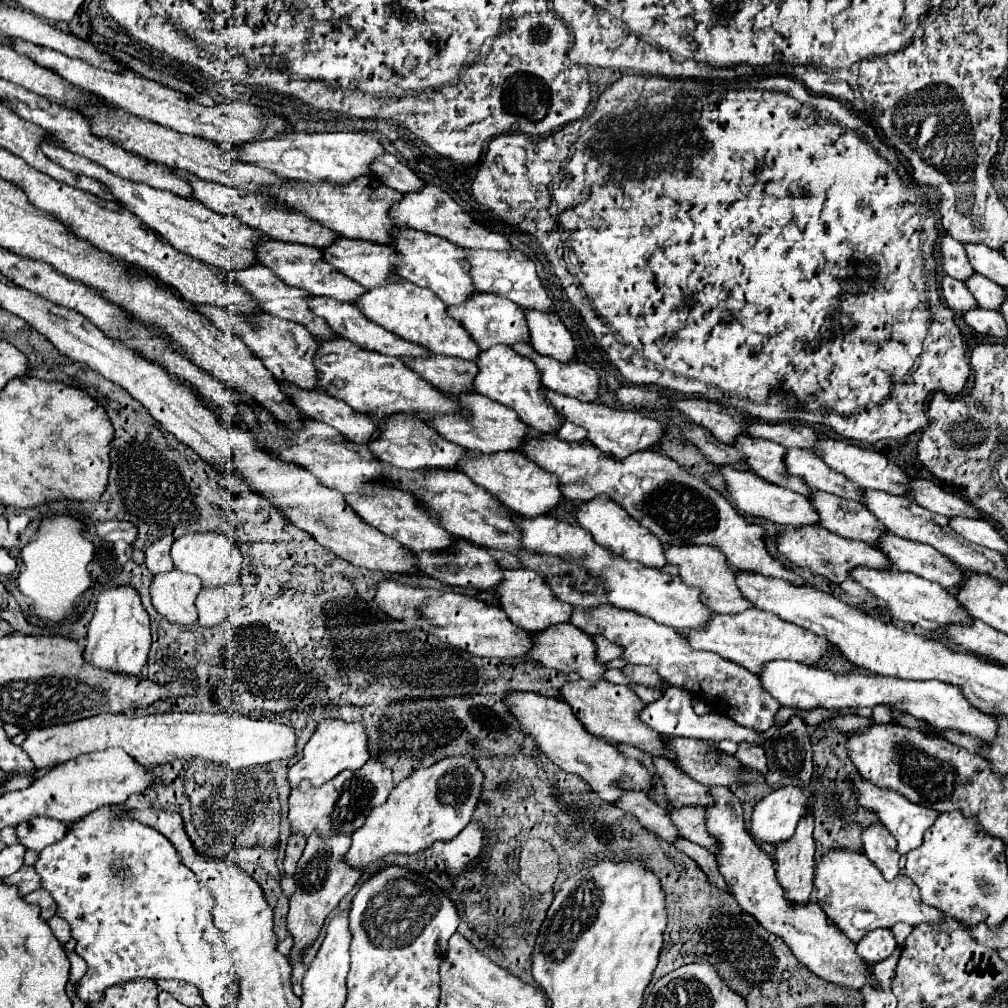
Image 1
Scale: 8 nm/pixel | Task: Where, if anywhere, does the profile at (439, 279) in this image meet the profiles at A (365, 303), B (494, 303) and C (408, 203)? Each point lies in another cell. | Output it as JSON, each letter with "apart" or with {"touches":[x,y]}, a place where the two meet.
{"A":{"touches":[428,290]},"B":{"touches":[464,301]},"C":{"touches":[432,233]}}

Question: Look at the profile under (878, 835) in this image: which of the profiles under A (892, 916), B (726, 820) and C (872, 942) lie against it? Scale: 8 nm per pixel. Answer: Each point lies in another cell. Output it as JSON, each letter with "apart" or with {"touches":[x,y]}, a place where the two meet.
{"A":{"touches":[877,868]},"B":"apart","C":"apart"}

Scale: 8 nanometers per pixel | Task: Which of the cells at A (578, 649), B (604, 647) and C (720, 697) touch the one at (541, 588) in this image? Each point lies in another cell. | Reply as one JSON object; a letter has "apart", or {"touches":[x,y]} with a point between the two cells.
{"A":{"touches":[551,626]},"B":"apart","C":{"touches":[571,614]}}

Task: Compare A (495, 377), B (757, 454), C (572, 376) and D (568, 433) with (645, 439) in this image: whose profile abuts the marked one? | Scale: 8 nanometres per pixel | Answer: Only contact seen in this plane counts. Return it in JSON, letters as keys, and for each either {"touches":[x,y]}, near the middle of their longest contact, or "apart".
{"A":{"touches":[553,406]},"B":"apart","C":{"touches":[569,395]},"D":{"touches":[581,427]}}

